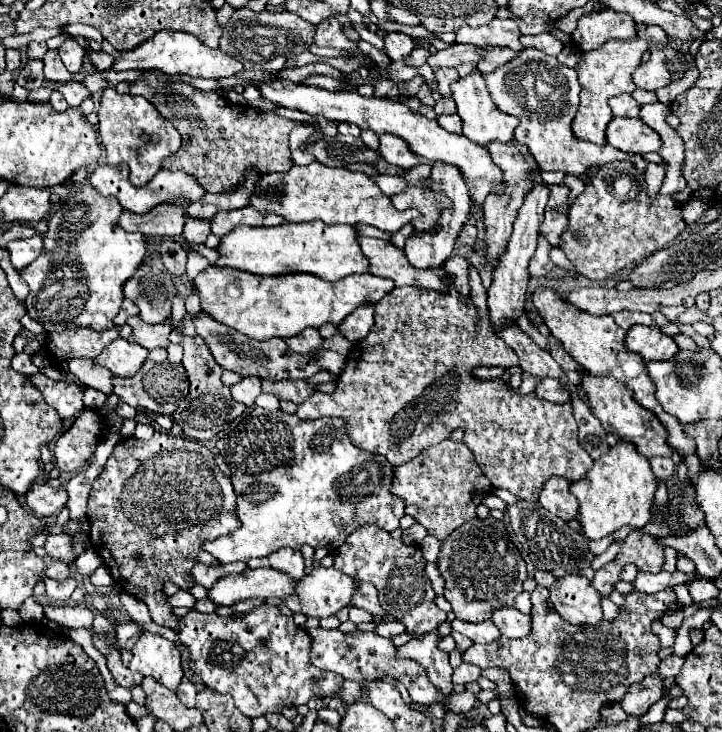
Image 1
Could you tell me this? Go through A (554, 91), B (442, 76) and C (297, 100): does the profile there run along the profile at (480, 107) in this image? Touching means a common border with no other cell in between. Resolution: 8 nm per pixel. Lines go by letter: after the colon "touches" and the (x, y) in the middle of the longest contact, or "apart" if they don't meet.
A: touches (500, 108)
B: touches (450, 84)
C: touches (473, 140)

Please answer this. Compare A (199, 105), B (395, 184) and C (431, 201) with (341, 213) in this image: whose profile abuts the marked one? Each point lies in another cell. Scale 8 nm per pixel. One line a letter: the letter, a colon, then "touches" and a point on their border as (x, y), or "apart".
A: touches (278, 171)
B: touches (379, 188)
C: touches (416, 211)

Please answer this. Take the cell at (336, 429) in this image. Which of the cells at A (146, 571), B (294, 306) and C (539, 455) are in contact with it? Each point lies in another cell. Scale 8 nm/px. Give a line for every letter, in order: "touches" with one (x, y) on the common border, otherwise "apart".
A: touches (225, 533)
B: apart
C: touches (348, 435)

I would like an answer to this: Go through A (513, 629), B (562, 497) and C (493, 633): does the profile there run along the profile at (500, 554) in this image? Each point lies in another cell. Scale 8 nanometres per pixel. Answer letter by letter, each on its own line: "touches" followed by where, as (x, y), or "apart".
A: touches (499, 608)
B: apart
C: touches (472, 622)

